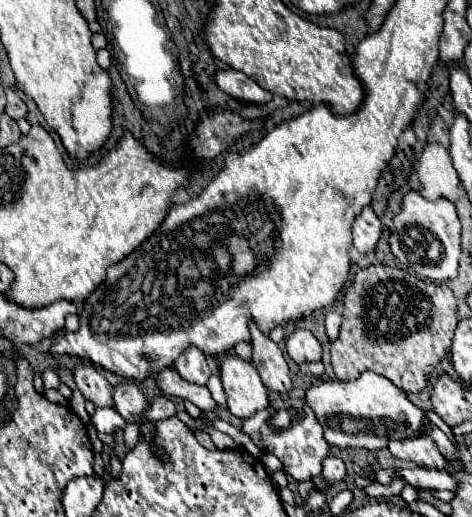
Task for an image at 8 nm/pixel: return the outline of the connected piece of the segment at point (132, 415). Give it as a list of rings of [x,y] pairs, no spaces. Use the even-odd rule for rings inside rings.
[[[121,382],[121,384],[117,384],[115,392],[113,392],[113,400],[115,400],[115,410],[127,422],[139,420],[143,410],[147,408],[147,400],[145,400],[141,388],[135,382]]]

